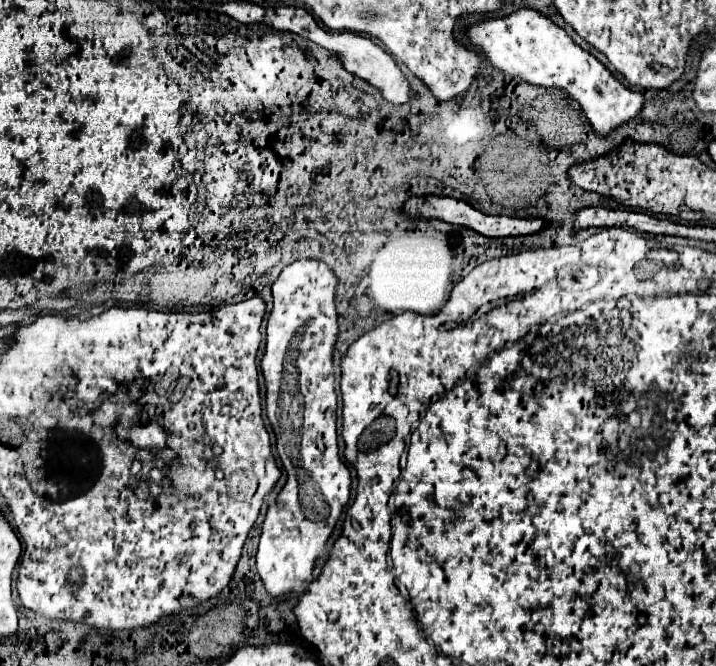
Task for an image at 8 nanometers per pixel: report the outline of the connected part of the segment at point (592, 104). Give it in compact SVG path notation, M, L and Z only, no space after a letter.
M520 7L506 17L484 19L464 29L466 39L480 49L488 63L502 73L530 85L556 87L566 91L584 111L594 133L608 137L620 125L640 115L644 95L626 89L594 55L578 47L568 33L548 17L530 7Z

